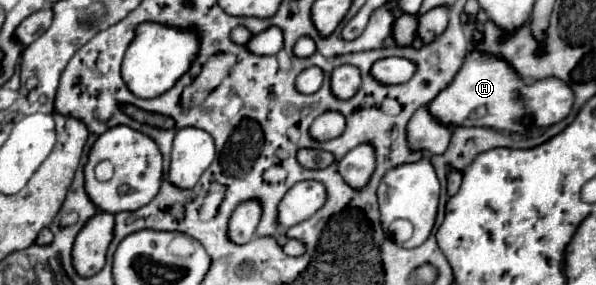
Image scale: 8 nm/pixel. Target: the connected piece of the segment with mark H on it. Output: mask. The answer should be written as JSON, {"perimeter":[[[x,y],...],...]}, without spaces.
{"perimeter":[[[471,48],[453,82],[427,106],[429,112],[449,126],[487,126],[501,132],[523,134],[521,118],[533,114],[539,128],[561,122],[573,108],[573,90],[559,78],[525,82],[509,62],[483,50]]]}

